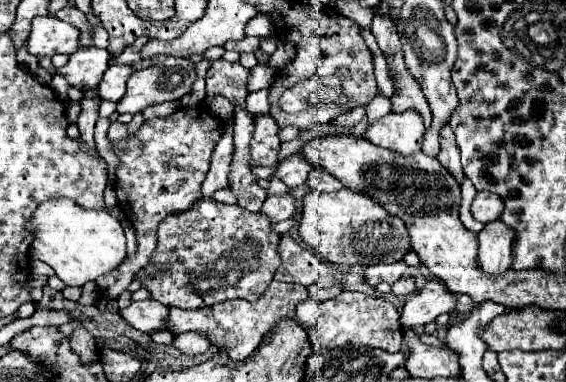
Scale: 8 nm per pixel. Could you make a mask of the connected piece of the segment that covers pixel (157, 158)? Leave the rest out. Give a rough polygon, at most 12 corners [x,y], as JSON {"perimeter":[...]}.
{"perimeter":[[207,108],[145,120],[115,192],[137,254],[97,280],[105,300],[151,264],[159,222],[201,198],[223,122]]}

